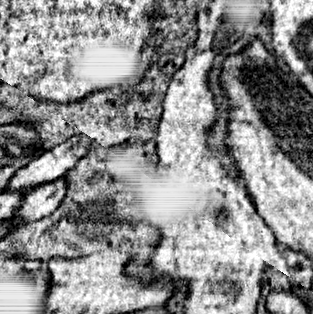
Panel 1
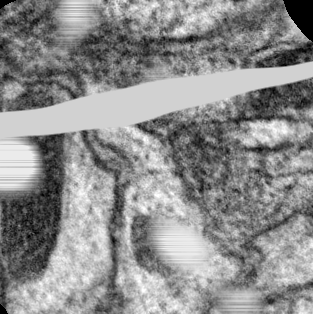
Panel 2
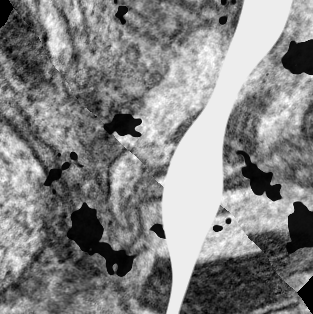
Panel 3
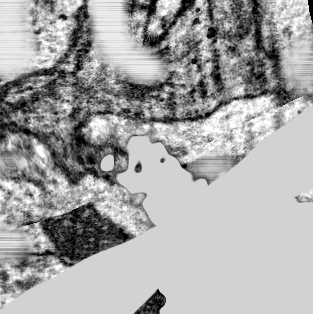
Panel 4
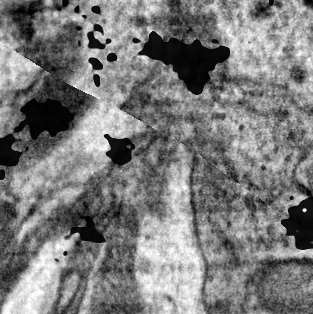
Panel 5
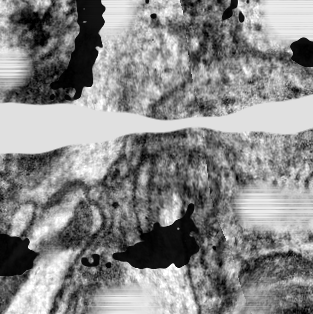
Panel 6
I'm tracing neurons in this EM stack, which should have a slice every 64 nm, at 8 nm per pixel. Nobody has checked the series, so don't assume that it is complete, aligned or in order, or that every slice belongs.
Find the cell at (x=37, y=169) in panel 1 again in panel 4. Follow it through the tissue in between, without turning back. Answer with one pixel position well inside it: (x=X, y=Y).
(x=169, y=1)

